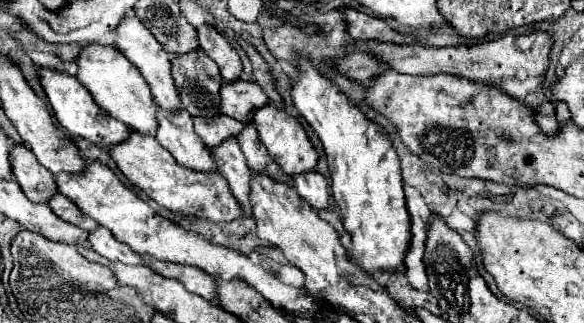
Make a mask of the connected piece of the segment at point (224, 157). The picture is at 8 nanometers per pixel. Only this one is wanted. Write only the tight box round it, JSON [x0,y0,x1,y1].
[209,137,251,215]

